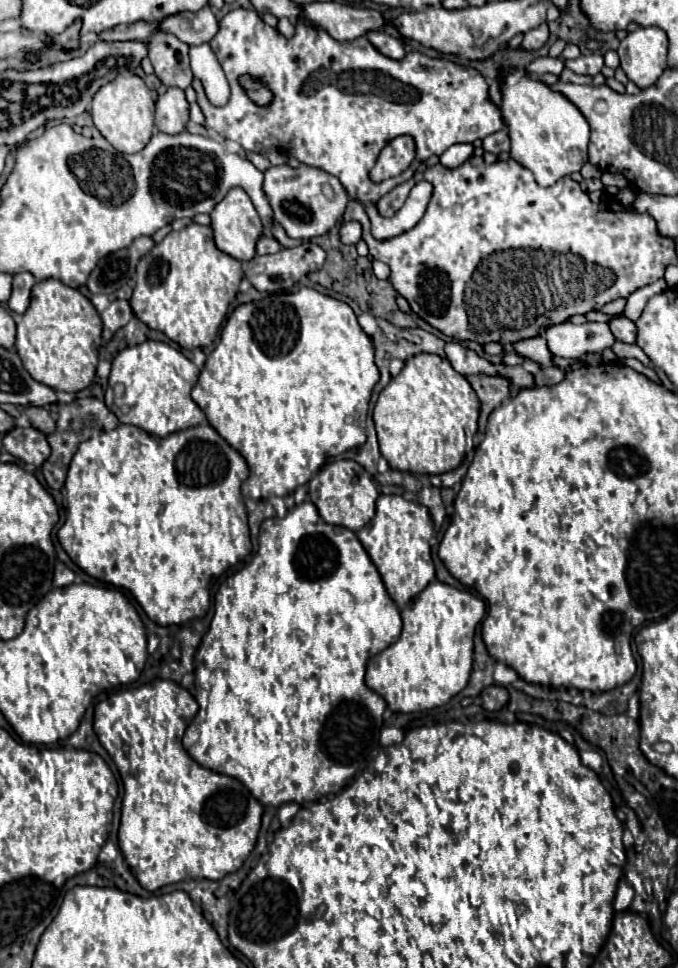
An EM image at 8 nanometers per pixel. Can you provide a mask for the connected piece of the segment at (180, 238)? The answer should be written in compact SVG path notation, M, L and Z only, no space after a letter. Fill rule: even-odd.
M192 224L180 232L170 232L160 244L156 244L136 266L136 288L130 298L132 312L150 328L164 332L172 342L180 348L206 348L218 336L218 330L226 318L230 302L238 294L238 286L242 280L242 264L220 252L212 238L210 226Z

